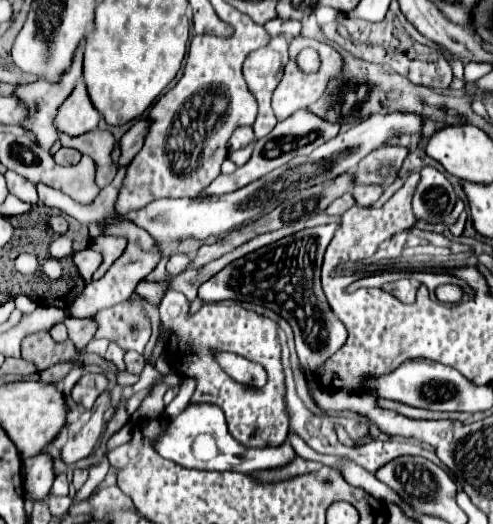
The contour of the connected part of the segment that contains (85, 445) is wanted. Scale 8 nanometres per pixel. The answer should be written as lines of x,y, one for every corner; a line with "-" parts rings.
109,390
103,392
95,400
93,408
89,408
87,412
79,410
79,412
71,414
71,418
69,418
71,424
67,426
69,440
61,450
61,456
67,464
73,464
93,452
93,446
103,430
103,424
105,424
103,414
105,414
107,406
109,406

